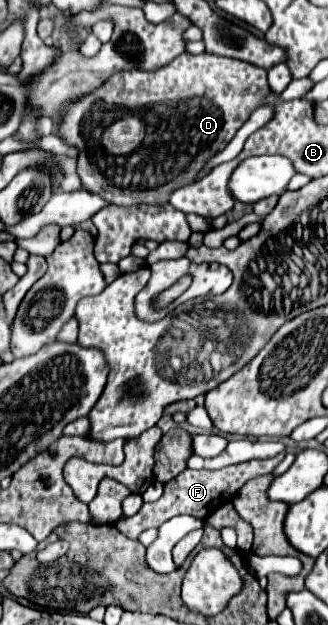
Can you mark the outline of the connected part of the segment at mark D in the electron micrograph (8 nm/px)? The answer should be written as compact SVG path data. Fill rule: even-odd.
M188 52L180 54L178 58L174 58L168 66L156 70L156 72L144 72L144 70L130 70L130 72L118 72L114 74L100 90L96 90L90 96L84 96L80 100L68 102L66 104L66 114L64 114L64 122L62 122L62 136L70 146L78 146L80 148L80 156L78 156L78 174L82 180L82 186L94 194L100 194L102 198L106 198L110 204L118 204L118 206L132 206L132 204L164 204L168 202L172 190L186 186L190 182L194 182L196 174L202 170L202 166L206 164L208 158L212 158L216 152L224 150L226 144L234 138L234 134L238 132L238 128L248 120L248 116L260 106L262 98L270 92L268 86L268 78L266 78L266 70L264 68L256 68L248 62L242 60L234 60L234 58L224 58L224 56L214 56L214 54L198 54L192 56Z

